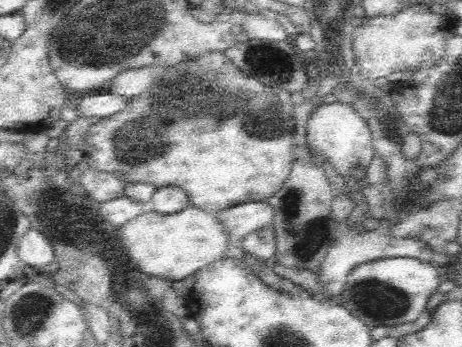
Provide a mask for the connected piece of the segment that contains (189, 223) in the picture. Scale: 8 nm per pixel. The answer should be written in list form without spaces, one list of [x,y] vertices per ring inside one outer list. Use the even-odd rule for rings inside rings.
[[[193,205],[171,215],[147,209],[119,227],[119,241],[141,273],[173,281],[191,281],[197,269],[223,259],[225,249],[233,245],[221,223],[211,213]]]

